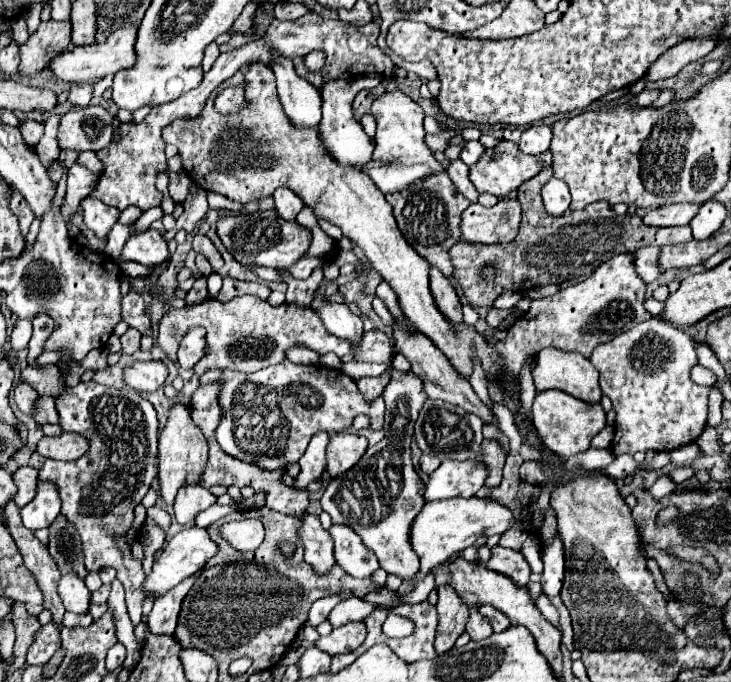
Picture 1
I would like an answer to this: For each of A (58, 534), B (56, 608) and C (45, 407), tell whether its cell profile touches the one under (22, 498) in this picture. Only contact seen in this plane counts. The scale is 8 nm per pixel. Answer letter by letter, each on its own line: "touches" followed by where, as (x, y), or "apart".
A: apart
B: touches (16, 503)
C: apart

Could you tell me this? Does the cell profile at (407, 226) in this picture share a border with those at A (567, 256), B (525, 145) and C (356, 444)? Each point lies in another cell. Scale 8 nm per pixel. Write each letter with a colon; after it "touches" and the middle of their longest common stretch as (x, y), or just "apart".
A: touches (450, 257)
B: apart
C: apart

